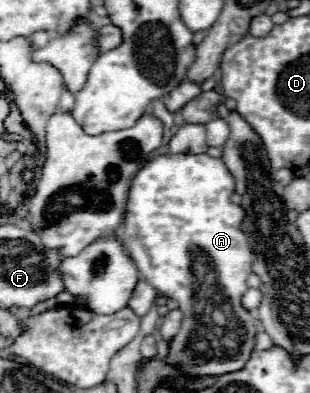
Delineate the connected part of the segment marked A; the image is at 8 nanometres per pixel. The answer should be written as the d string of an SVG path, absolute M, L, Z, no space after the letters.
M208 154L156 156L140 168L130 186L124 220L124 246L142 278L180 304L180 312L184 314L182 328L176 338L172 338L170 354L164 360L176 364L186 376L220 376L240 370L254 348L254 334L258 328L252 314L240 304L242 294L248 290L246 278L252 272L252 246L248 246L248 236L240 230L244 210L230 202L232 192L232 174L228 174L220 158Z

